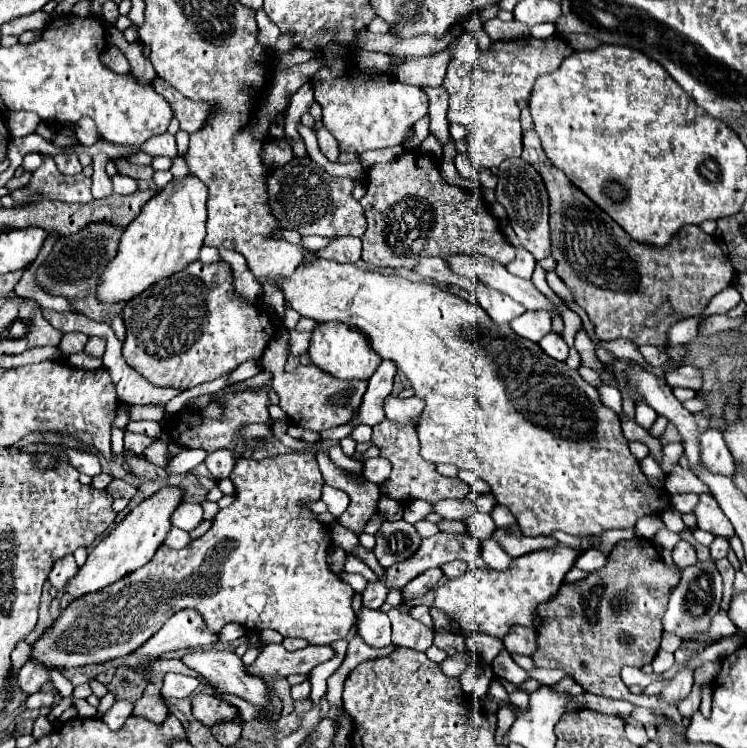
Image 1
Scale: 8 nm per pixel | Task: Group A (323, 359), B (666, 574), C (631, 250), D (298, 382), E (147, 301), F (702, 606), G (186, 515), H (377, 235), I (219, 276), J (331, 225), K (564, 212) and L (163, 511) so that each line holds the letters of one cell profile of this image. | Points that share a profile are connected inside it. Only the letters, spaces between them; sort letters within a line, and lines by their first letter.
A
B
C K
D
E I
F
G
H
J
L

